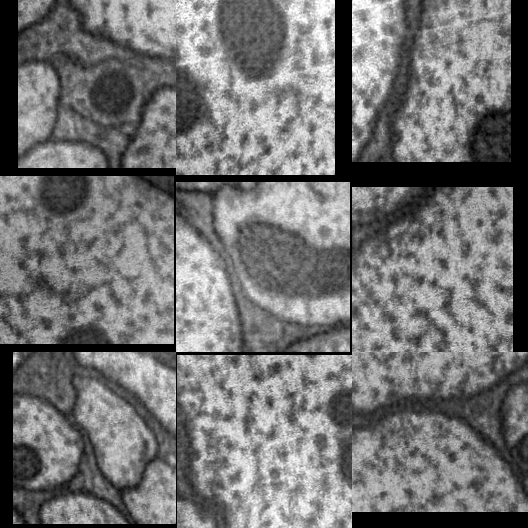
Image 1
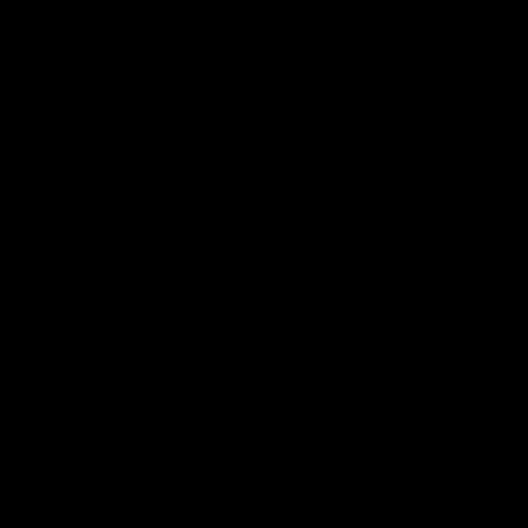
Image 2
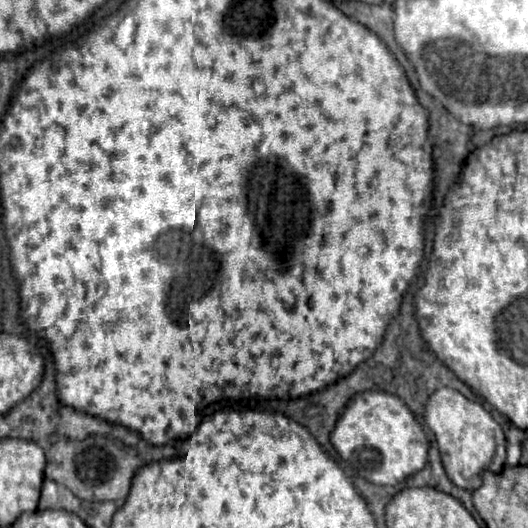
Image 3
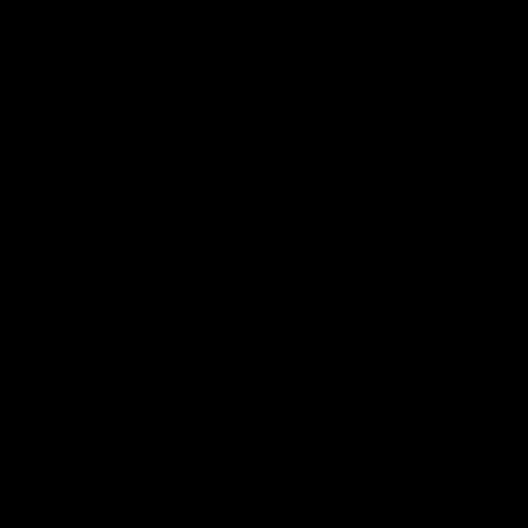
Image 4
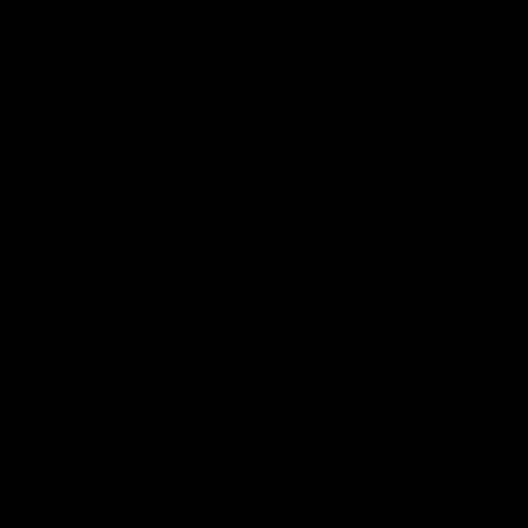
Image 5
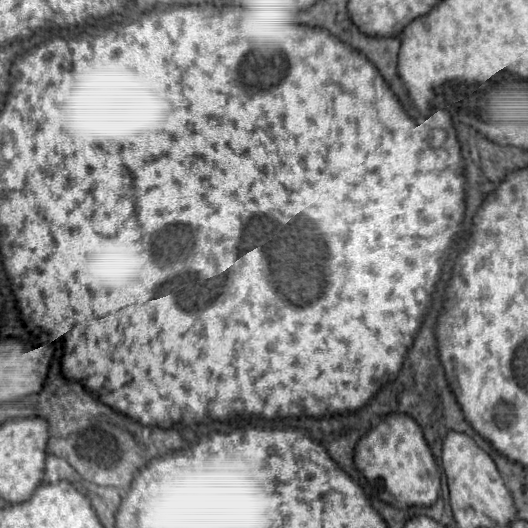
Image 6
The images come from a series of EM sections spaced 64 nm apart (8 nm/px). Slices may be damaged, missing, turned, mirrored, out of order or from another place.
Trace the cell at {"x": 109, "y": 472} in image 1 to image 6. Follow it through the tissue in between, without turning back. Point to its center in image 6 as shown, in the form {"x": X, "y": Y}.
{"x": 478, "y": 498}

